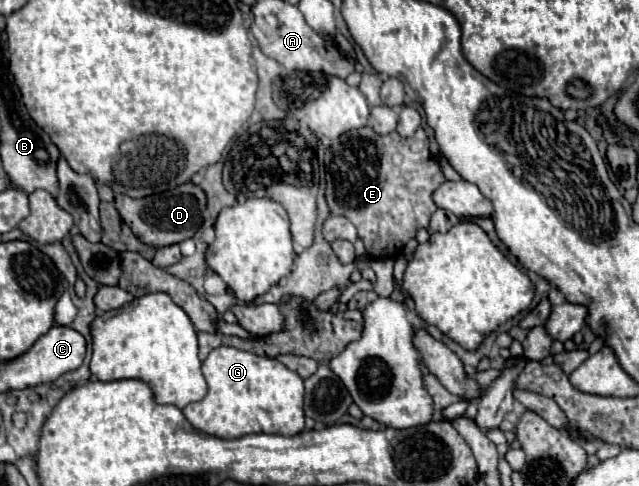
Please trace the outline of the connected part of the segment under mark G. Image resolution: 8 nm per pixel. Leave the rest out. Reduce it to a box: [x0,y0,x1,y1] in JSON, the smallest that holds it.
[182,346,304,438]

